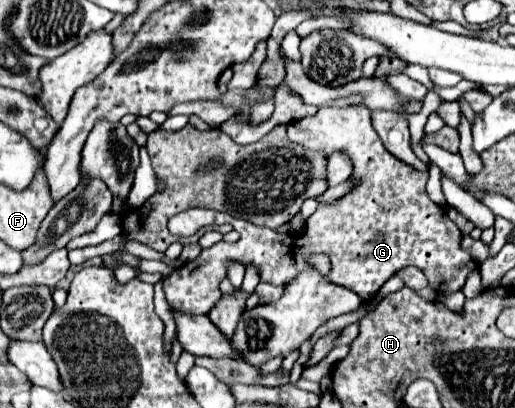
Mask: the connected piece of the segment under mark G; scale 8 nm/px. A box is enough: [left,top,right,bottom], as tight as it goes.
[164,106,478,314]

